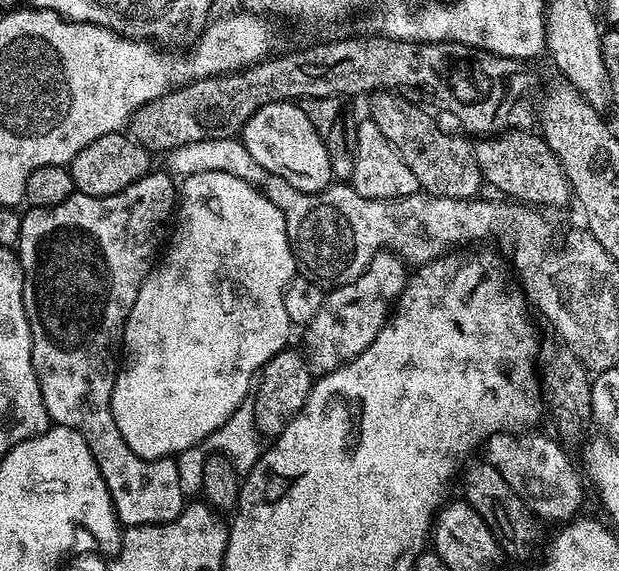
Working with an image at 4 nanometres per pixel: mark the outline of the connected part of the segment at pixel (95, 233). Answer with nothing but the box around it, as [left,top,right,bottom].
[16,172,184,527]

